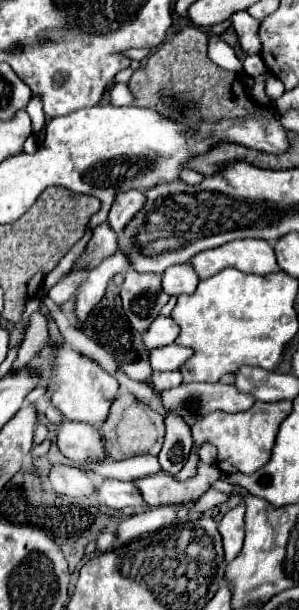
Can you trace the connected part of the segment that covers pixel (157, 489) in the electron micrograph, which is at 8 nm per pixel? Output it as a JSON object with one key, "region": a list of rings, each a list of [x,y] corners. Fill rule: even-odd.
{"region":[[[199,459],[197,473],[187,481],[177,481],[171,475],[149,475],[137,479],[135,485],[139,487],[145,503],[149,507],[155,505],[187,505],[201,499],[215,481],[221,479],[221,471],[215,465],[207,465]]]}

